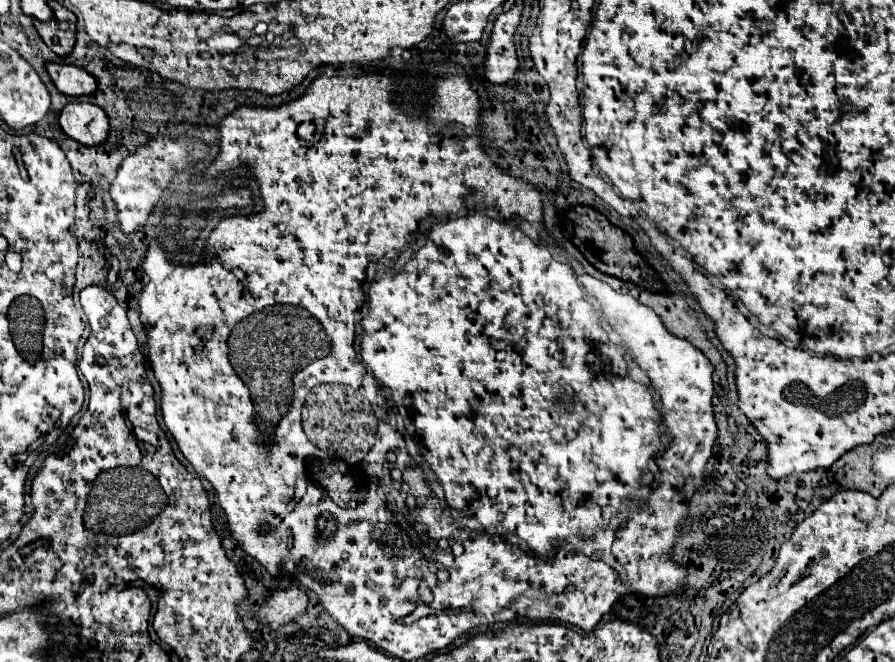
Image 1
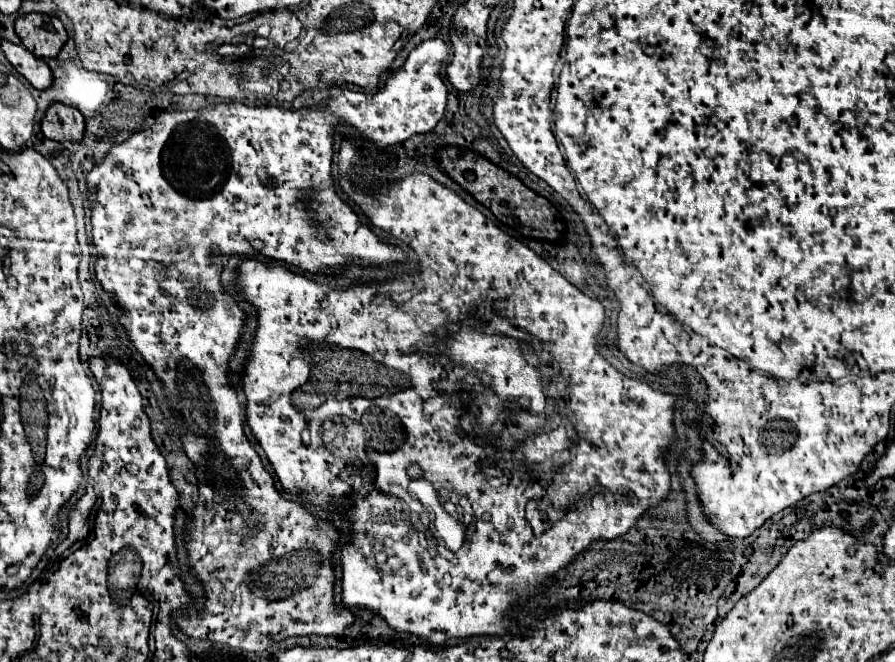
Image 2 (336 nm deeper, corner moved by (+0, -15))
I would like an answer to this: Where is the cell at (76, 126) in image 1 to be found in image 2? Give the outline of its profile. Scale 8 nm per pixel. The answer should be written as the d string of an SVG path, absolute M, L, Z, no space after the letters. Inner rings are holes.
M53 103L41 121L41 129L47 139L77 143L85 135L85 117L75 107Z

